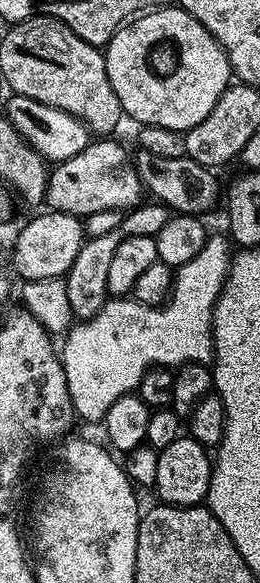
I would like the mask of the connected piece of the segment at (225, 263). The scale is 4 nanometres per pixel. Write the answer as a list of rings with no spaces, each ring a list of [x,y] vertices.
[[[208,234],[201,253],[175,271],[173,296],[168,305],[146,307],[131,297],[111,297],[94,319],[74,324],[76,327],[68,333],[63,347],[61,343],[61,358],[71,406],[80,420],[106,420],[109,405],[117,397],[132,394],[152,365],[175,369],[185,363],[207,363],[212,358],[211,315],[229,266],[228,240],[224,239]]]

